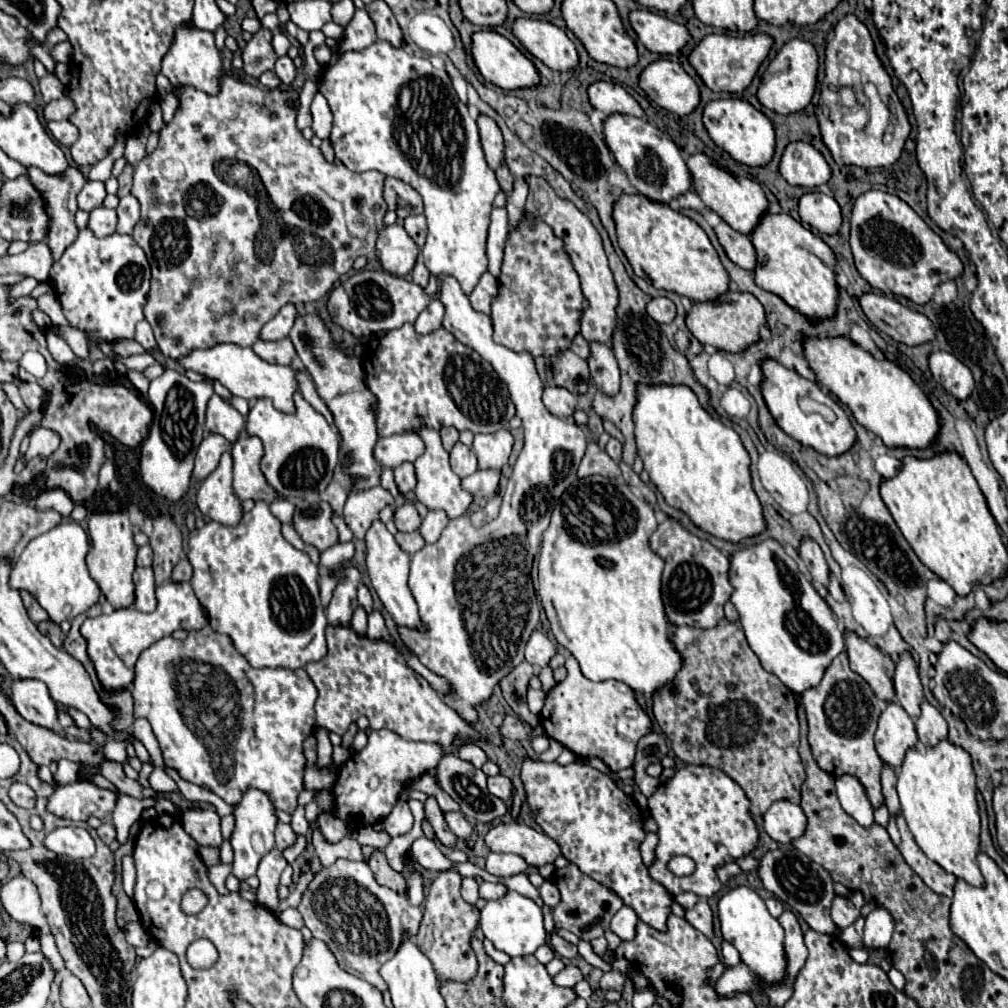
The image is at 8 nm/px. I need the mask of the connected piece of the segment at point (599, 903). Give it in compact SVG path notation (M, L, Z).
M569 864L567 868L555 870L551 880L557 884L557 888L561 892L561 902L553 908L555 928L569 930L575 936L579 936L581 940L589 942L593 938L603 936L603 932L609 928L609 922L611 922L613 914L623 906L621 898L615 892L605 888L597 880L589 878L587 874L583 874L575 864Z

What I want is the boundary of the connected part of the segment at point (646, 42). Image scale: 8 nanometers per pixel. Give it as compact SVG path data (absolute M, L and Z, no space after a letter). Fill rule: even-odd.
M645 8L629 12L629 22L643 46L655 54L677 54L689 40L683 24Z

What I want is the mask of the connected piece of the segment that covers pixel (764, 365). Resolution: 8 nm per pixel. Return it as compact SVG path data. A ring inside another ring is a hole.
M765 358L765 360L761 362L761 372L763 372L761 394L763 394L765 402L767 402L767 408L769 408L771 416L775 418L775 422L779 424L779 428L781 428L785 434L789 434L793 440L801 442L803 446L815 448L817 452L821 452L821 454L825 454L825 456L843 454L845 450L849 450L849 448L853 446L853 442L855 442L855 430L853 430L853 426L851 426L847 414L843 412L843 408L841 408L829 394L821 392L821 388L819 388L815 382L803 378L803 376L801 376L799 372L795 372L795 370L785 368L783 364L779 364L779 362L773 360L773 358ZM801 396L811 396L813 400L823 402L825 406L829 406L831 410L835 410L837 420L835 420L835 422L827 422L821 414L815 414L815 412L813 412L813 414L805 414L805 412L799 408L799 404L797 404L797 400L799 400Z

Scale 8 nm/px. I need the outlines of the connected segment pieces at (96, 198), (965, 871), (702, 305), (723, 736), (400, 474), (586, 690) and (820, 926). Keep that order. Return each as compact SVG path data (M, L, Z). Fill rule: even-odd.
M87 182L79 192L79 208L85 212L91 212L93 208L103 205L105 196L107 192L103 182Z
M947 740L933 748L909 750L903 766L897 770L897 792L905 822L925 856L945 872L983 888L983 876L977 866L981 820L969 754Z
M727 290L717 300L707 302L693 302L691 310L687 310L687 328L701 344L711 344L717 350L727 352L741 352L749 344L759 340L759 328L765 324L765 310L761 302L749 292L733 292Z
M719 620L715 628L675 628L673 642L683 656L685 666L677 672L675 680L653 696L653 714L671 740L671 748L685 764L703 764L723 770L733 778L751 800L751 812L763 814L773 802L789 800L801 802L801 786L805 782L805 770L799 758L799 722L797 702L791 690L787 690L775 674L761 668L759 658L749 648L741 622Z
M403 462L395 468L395 482L401 492L415 490L415 466L411 462Z
M561 650L565 656L565 668L567 678L559 682L545 700L545 706L539 714L539 722L545 730L545 734L565 748L569 748L577 756L597 756L603 760L613 772L621 768L629 768L635 760L635 748L637 742L647 736L653 728L649 716L645 710L639 708L633 690L617 680L603 680L603 682L591 682L581 674L581 668L577 660L571 656L571 652ZM625 708L637 708L639 716L629 720L623 716Z
M783 846L783 848L777 848L777 850L767 852L763 856L763 860L759 862L759 876L761 876L761 882L765 882L763 884L765 890L775 894L781 902L789 904L797 914L801 914L803 920L815 932L829 934L829 936L839 936L841 930L837 928L837 924L829 916L831 900L835 896L833 878L823 866L815 864L809 856L799 854L793 846Z

